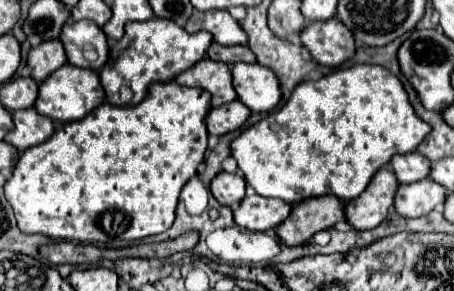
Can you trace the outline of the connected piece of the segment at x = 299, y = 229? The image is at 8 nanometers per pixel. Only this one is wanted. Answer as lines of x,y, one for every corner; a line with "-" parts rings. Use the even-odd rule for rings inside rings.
315,197
291,209
291,217
279,225
277,235
285,245
303,245
317,231
333,227
345,219
343,203
337,197

